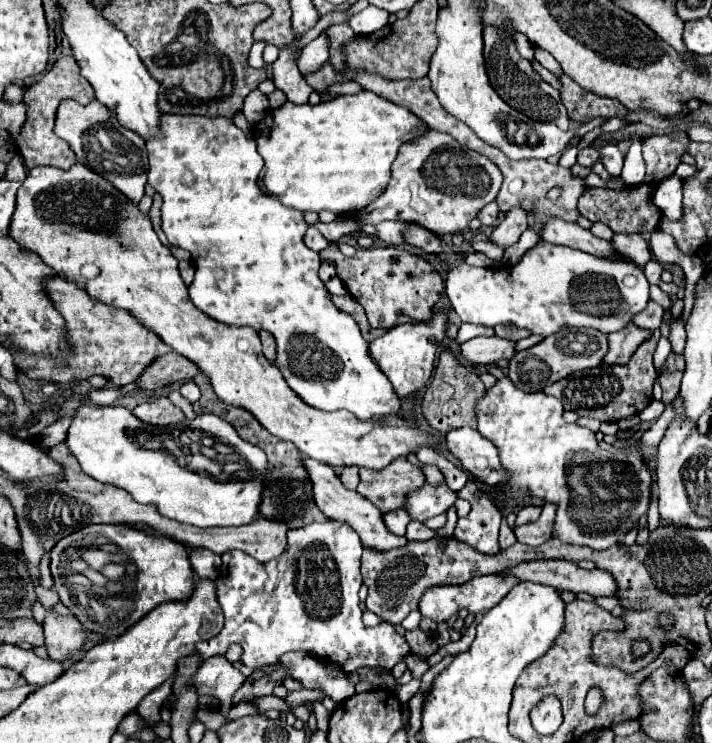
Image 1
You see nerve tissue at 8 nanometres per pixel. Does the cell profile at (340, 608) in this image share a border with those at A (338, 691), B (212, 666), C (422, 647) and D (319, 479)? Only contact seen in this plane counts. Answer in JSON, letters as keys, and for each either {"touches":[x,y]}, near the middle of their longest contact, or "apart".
{"A":{"touches":[316,655]},"B":{"touches":[213,655]},"C":{"touches":[406,641]},"D":{"touches":[350,527]}}

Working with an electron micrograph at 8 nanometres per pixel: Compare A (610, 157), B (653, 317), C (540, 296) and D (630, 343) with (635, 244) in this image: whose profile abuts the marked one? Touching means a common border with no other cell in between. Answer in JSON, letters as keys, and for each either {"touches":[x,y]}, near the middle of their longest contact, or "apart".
{"A":"apart","B":"apart","C":{"touches":[631,259]},"D":"apart"}

